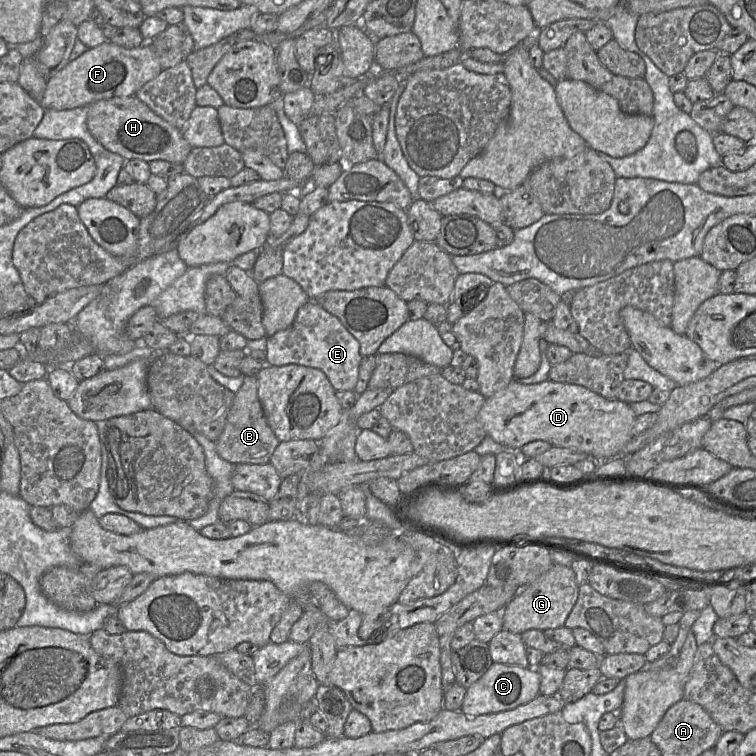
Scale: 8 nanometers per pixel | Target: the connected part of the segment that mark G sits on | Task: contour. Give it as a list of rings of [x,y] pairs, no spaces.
[[[553,564],[541,577],[523,587],[503,608],[503,629],[521,635],[528,630],[563,627],[577,601],[578,588],[575,573],[569,564]]]

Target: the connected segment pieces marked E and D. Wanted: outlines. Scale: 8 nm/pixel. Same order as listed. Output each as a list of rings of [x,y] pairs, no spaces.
[[[309,300],[299,308],[290,327],[267,337],[266,350],[267,365],[297,364],[317,368],[326,374],[336,391],[355,389],[363,358],[359,341],[336,316],[323,309],[315,300]]]
[[[513,379],[504,389],[486,398],[479,412],[479,422],[487,435],[507,449],[520,450],[529,442],[543,440],[552,446],[577,448],[596,461],[621,455],[622,448],[634,436],[636,417],[624,401],[610,400],[584,386],[551,379],[529,385]]]

